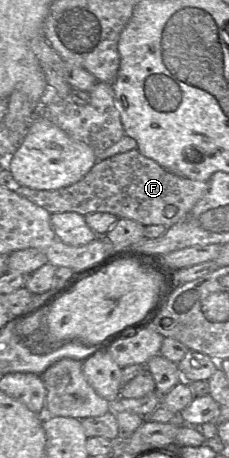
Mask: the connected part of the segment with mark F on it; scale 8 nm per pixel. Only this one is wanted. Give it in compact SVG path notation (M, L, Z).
M138 149L97 161L77 183L58 190L36 190L21 186L16 192L50 214L76 212L86 215L107 212L118 218L132 219L144 226L164 225L169 228L179 222L202 199L209 189L205 181L175 175L143 156Z

